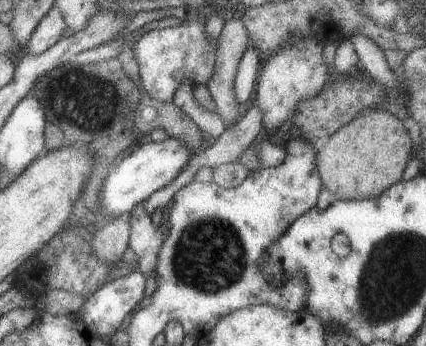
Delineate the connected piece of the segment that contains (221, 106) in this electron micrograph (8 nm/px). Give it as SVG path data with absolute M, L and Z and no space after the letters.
M231 18L223 23L215 43L212 73L205 86L214 100L216 113L221 117L225 128L231 126L232 121L238 116L238 103L234 91L235 73L248 43L249 37L241 20Z

